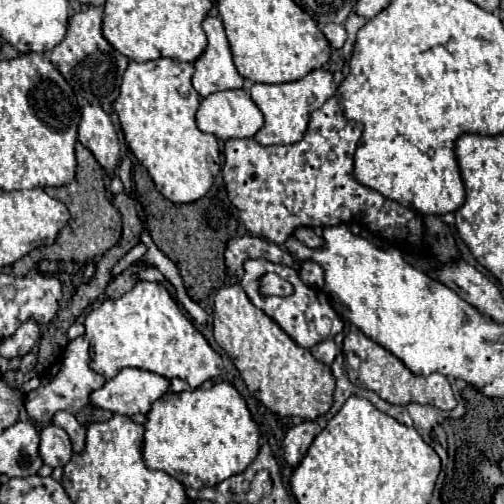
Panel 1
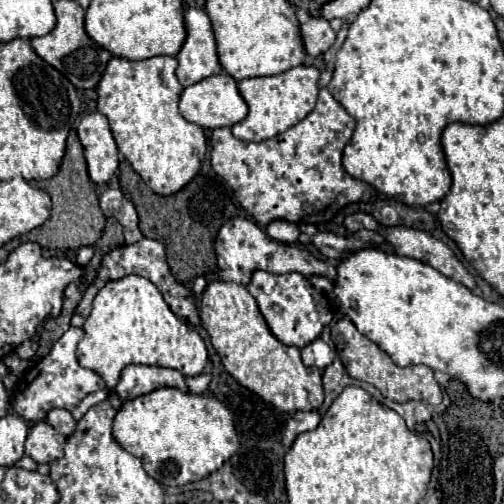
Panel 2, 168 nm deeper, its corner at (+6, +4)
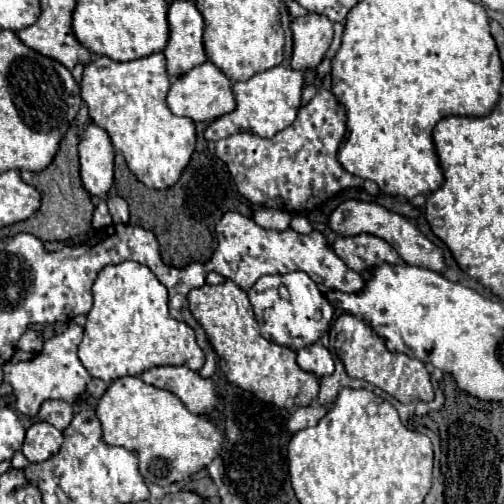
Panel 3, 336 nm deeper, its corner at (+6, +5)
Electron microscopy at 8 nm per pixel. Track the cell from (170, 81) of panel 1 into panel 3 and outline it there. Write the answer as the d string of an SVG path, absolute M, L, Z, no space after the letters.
M152 53L126 63L96 57L84 67L80 81L80 95L92 123L110 135L114 149L124 155L136 179L152 189L172 187L180 179L196 145L194 121L178 117L168 109L168 89L170 79L162 53Z

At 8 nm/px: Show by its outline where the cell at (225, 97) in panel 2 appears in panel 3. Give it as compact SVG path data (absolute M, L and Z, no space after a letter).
M210 61L196 65L188 73L184 73L176 81L172 81L166 103L174 115L190 117L192 121L204 121L204 123L210 123L214 119L234 111L234 107L236 107L236 101L232 95L232 85L230 85L228 77Z

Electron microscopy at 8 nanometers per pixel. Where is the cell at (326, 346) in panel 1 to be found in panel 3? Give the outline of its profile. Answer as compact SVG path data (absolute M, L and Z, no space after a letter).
M314 343L310 347L304 347L298 351L298 365L304 371L310 371L318 377L326 377L334 373L334 361L328 349L320 343Z

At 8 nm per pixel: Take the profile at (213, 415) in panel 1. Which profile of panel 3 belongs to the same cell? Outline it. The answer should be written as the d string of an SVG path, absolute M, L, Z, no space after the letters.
M120 377L110 383L106 393L96 401L94 413L102 425L102 441L106 445L120 445L128 451L132 451L138 457L138 469L146 483L156 483L160 487L184 481L202 467L206 467L216 455L222 445L222 433L216 429L216 425L202 415L190 413L184 403L170 391L146 385L140 377Z

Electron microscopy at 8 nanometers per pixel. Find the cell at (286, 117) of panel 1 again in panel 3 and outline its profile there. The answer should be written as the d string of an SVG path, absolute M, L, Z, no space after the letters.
M278 65L268 71L256 73L248 81L238 81L232 85L232 93L236 99L236 109L232 113L226 113L218 119L214 119L206 131L206 141L218 141L224 137L230 137L238 131L252 131L260 137L274 137L278 131L286 129L294 123L296 113L300 109L300 97L304 87L304 75L300 71L288 69L288 65Z

